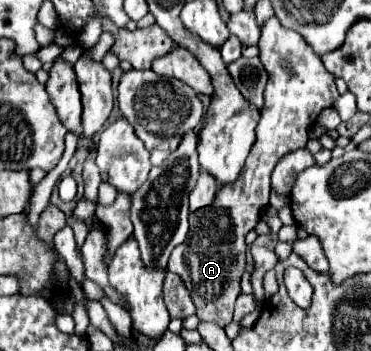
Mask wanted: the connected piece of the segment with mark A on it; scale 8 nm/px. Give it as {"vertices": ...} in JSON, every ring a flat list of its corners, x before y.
{"vertices":[[273,16,265,22,261,28,261,40,259,40,259,58,269,74,269,82,265,86,265,106,261,110,261,120,257,126,257,142,253,144,247,162,237,178,237,182,229,186,219,186,217,196,211,206,205,206,201,210,195,210,189,214,189,234,183,244,179,244,171,258,169,258,169,272,175,272,181,276,185,288,191,292,193,304,197,308,197,318,201,322,213,322,221,328,225,328,233,318,233,304,237,296,241,294,239,282,245,272,245,236,249,230,257,226,261,220,263,206,269,204,269,178,277,162,283,158,283,154,291,154,293,150,305,148,309,140,309,128,315,124,319,112,327,106,333,106,333,102,339,98,339,92,335,88,335,76,329,74,317,54,307,46,307,42,293,30,287,30,279,24,279,20]]}

